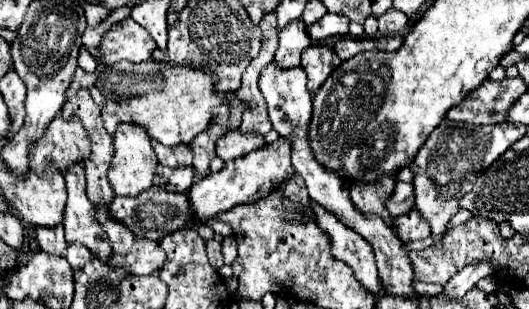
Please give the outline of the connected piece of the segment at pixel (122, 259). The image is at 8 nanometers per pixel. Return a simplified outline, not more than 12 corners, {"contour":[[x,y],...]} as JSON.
{"contour":[[96,206],[114,254],[112,268],[134,276],[160,272],[158,242],[132,236]]}

